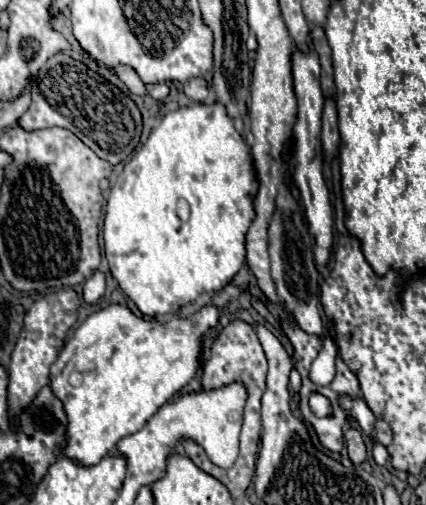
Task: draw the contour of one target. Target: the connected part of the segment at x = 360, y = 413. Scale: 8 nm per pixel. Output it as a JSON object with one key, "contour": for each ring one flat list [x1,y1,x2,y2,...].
{"contour":[[342,397,340,399,340,405,350,409,350,413,354,415,354,419,358,421,358,425,362,427,362,431,366,435,374,435,374,421,376,417,372,415,372,411,368,409,368,405,364,403,364,399,354,399,354,397]]}

